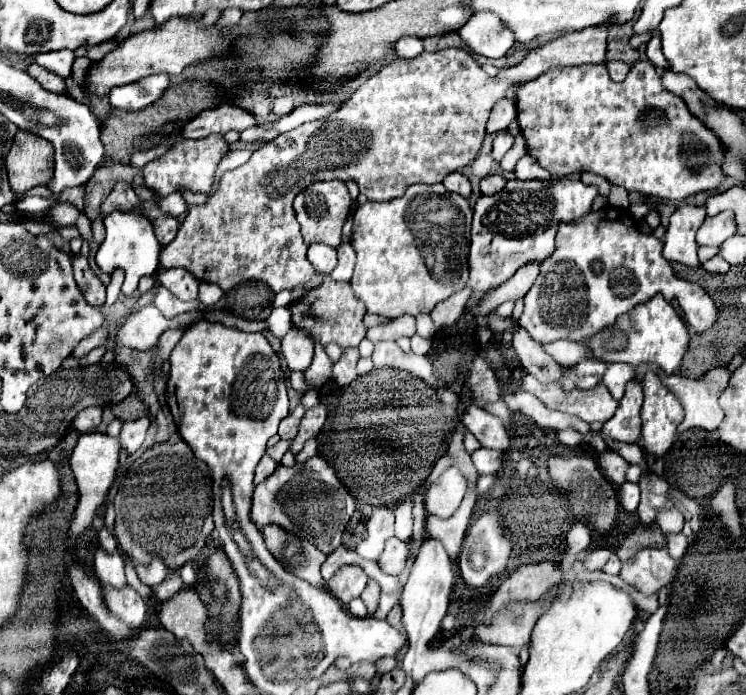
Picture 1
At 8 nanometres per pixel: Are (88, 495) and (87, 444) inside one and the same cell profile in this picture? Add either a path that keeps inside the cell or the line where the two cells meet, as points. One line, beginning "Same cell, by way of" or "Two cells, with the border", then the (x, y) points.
Same cell, by way of (90, 470)

